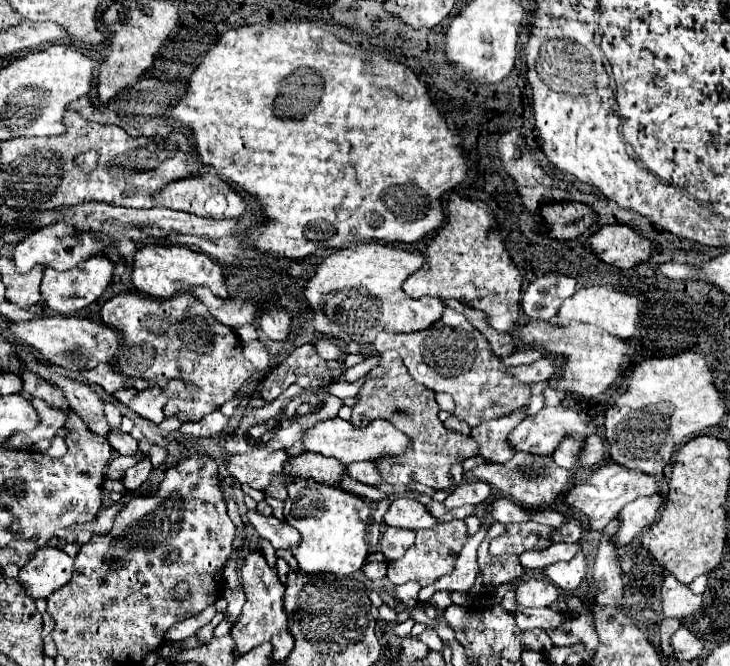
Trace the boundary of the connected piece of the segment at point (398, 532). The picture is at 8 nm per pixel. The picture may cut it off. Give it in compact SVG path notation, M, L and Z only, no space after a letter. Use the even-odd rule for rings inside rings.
M387 527L385 533L379 539L379 549L385 555L387 561L393 561L397 557L401 557L415 541L415 533L413 531L403 531L403 529L393 529Z

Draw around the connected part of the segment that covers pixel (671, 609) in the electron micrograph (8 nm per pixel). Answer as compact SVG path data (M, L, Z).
M665 577L663 587L661 587L661 603L663 603L665 617L685 619L701 607L703 599L701 595L691 593L687 585L677 583L675 577Z

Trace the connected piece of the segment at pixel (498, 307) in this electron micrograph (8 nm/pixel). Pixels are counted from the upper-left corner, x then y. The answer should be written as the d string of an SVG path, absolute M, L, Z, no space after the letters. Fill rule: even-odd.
M451 195L447 201L447 221L427 245L423 253L425 265L403 283L403 291L413 299L421 299L423 295L457 299L463 305L483 311L493 329L511 333L517 327L523 277L513 265L501 235L489 235L491 223L493 217L481 201Z

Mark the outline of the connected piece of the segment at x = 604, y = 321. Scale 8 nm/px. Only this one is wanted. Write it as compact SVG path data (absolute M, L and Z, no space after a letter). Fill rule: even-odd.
M593 285L593 287L579 289L575 295L565 299L557 317L553 319L553 323L557 323L557 325L569 325L571 321L591 323L595 327L609 331L615 337L621 337L623 341L629 341L635 333L637 319L639 319L639 305L637 303L639 301L633 295L627 295L627 293L617 291L613 287L607 287L607 285Z

